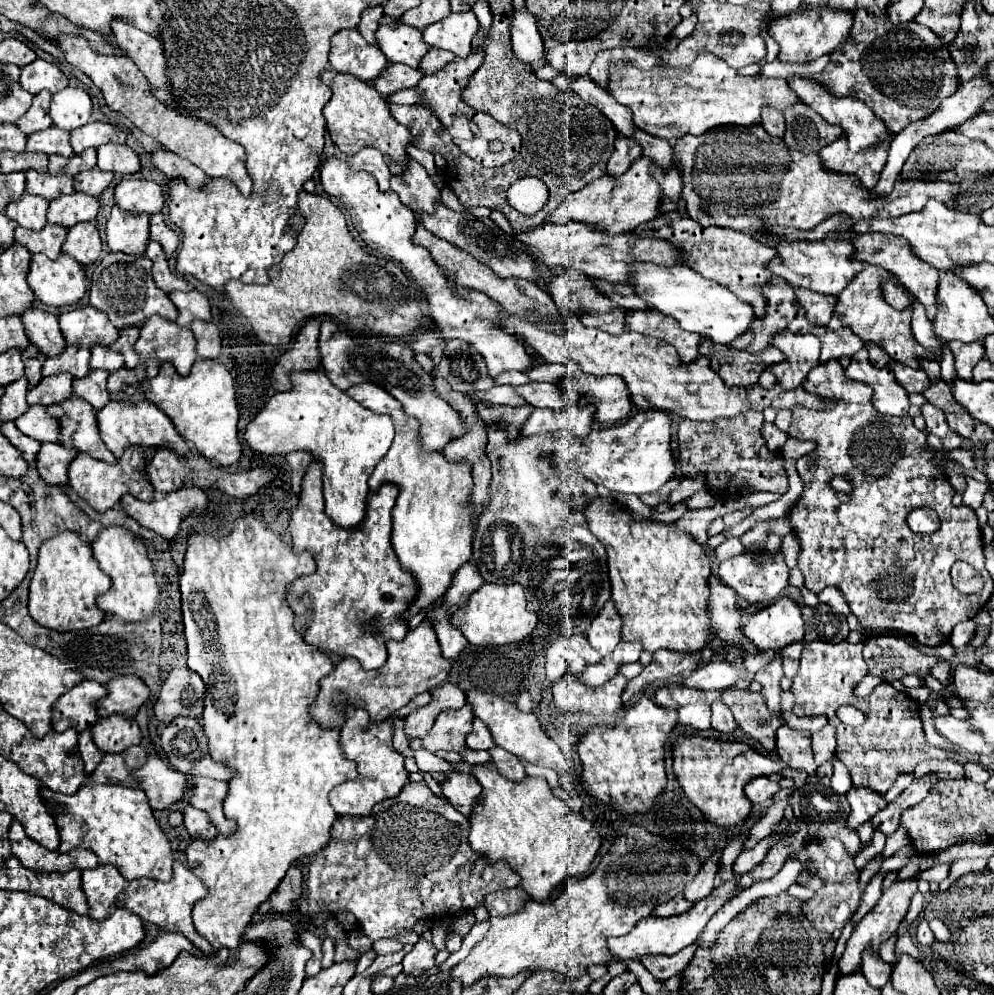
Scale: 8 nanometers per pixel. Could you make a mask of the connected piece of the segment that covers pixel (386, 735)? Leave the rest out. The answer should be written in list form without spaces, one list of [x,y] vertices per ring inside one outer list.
[[[353,707],[349,709],[347,721],[341,727],[339,747],[343,749],[345,759],[357,763],[357,771],[359,771],[361,779],[345,781],[329,793],[329,801],[331,801],[333,809],[337,811],[337,815],[341,815],[341,817],[343,815],[349,815],[349,817],[369,815],[375,803],[395,797],[405,787],[405,783],[409,783],[407,771],[403,767],[403,757],[393,749],[391,735],[393,735],[393,729],[391,729],[389,721],[375,723],[375,721],[369,721],[365,711],[353,709]]]

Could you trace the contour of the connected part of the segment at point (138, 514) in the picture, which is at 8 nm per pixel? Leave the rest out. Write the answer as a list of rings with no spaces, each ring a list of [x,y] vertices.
[[[181,487],[165,495],[157,493],[153,501],[141,501],[133,495],[123,495],[121,505],[125,513],[139,525],[171,541],[179,531],[181,519],[189,511],[201,513],[207,507],[207,495],[197,487]]]

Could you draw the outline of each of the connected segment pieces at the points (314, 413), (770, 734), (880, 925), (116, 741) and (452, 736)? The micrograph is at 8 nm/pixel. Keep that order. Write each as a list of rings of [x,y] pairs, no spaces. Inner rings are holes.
[[[317,371],[293,373],[293,389],[285,393],[275,393],[269,403],[259,411],[259,415],[247,425],[243,437],[251,445],[251,449],[267,455],[287,455],[293,451],[307,451],[315,461],[323,465],[323,497],[325,497],[325,513],[341,527],[353,529],[361,525],[365,519],[369,487],[367,479],[373,473],[375,465],[385,457],[387,449],[393,441],[393,421],[389,415],[377,415],[371,409],[353,401],[345,391],[337,389],[329,377]]]
[[[727,689],[721,699],[729,699],[729,709],[737,725],[755,741],[767,745],[766,753],[776,754],[775,731],[783,723],[781,715],[773,715],[763,697],[751,693],[749,689]]]
[[[907,879],[903,883],[893,883],[889,889],[883,891],[881,899],[875,903],[875,907],[859,921],[859,925],[853,929],[853,935],[849,937],[847,941],[847,947],[843,951],[843,955],[839,957],[839,973],[837,977],[841,977],[841,973],[857,973],[861,971],[861,957],[863,957],[863,951],[871,951],[873,955],[879,955],[879,947],[881,943],[885,943],[899,927],[899,923],[903,921],[905,913],[907,913],[907,907],[909,907],[909,901],[913,897],[913,893],[917,891],[917,883],[915,879]]]
[[[109,715],[105,719],[99,719],[93,725],[91,733],[95,745],[105,753],[119,753],[129,749],[131,745],[141,743],[141,731],[137,721],[125,715]]]
[[[469,705],[457,709],[457,711],[445,711],[437,715],[437,721],[433,723],[433,729],[421,739],[421,747],[425,751],[461,751],[465,753],[465,727],[473,721],[473,711]]]

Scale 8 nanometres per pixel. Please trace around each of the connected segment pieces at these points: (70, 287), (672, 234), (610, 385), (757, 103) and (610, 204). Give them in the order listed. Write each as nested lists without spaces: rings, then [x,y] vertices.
[[[33,253],[27,283],[39,301],[53,307],[77,303],[87,289],[83,265],[67,253],[61,253],[55,261],[43,253]]]
[[[683,211],[667,213],[665,217],[655,219],[653,231],[655,237],[673,241],[679,247],[685,265],[689,263],[689,267],[699,271],[705,279],[713,279],[719,285],[725,285],[729,291],[737,293],[737,297],[755,305],[755,313],[759,317],[761,315],[765,317],[765,299],[761,295],[761,289],[769,285],[769,281],[773,279],[773,275],[767,269],[767,263],[775,257],[773,247],[765,247],[763,243],[757,243],[749,231],[743,233],[721,227],[701,227],[697,221],[689,219]]]
[[[585,375],[581,381],[581,405],[595,405],[595,421],[601,425],[617,425],[631,417],[631,397],[625,381],[617,375],[605,377],[589,377]]]
[[[709,51],[699,53],[687,71],[665,65],[643,71],[627,61],[611,61],[609,71],[609,95],[633,111],[633,121],[639,129],[671,143],[685,135],[701,135],[717,125],[761,125],[763,107],[785,111],[789,105],[797,105],[797,101],[801,101],[789,89],[787,79],[741,75],[737,69],[729,67],[719,57],[713,57]]]
[[[641,157],[637,159],[623,175],[611,177],[603,175],[601,179],[595,179],[591,185],[577,193],[569,193],[565,201],[559,203],[557,209],[549,211],[545,217],[545,223],[587,223],[593,227],[599,227],[605,235],[613,237],[613,233],[631,233],[639,225],[653,221],[659,215],[659,197],[661,193],[667,193],[671,199],[679,199],[681,193],[681,175],[677,167],[673,167],[669,173],[663,173],[661,167],[655,167],[651,159]]]

